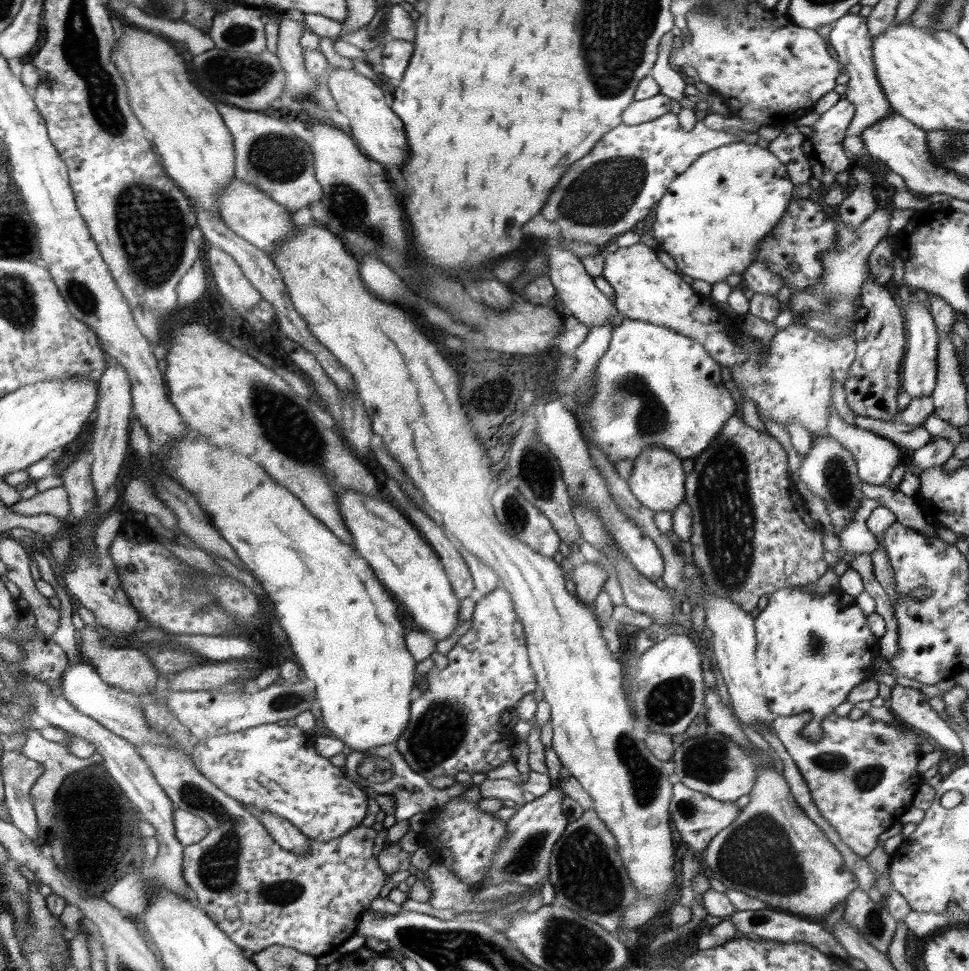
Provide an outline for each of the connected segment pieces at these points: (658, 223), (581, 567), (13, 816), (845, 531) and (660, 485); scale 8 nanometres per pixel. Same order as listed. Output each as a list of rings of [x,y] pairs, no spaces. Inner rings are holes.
[[[733,142],[726,146],[721,146],[701,154],[684,172],[681,172],[666,189],[662,198],[658,201],[656,206],[656,215],[654,223],[649,226],[649,231],[653,234],[660,250],[667,252],[674,258],[678,272],[686,279],[704,280],[708,284],[713,285],[715,282],[726,281],[730,274],[742,275],[743,272],[753,263],[753,258],[757,254],[758,247],[762,239],[767,237],[767,234],[778,224],[781,220],[783,212],[788,208],[788,203],[793,198],[794,185],[787,174],[786,165],[783,165],[773,152],[767,148],[762,148],[759,145],[749,144],[743,142]]]
[[[585,560],[572,570],[571,577],[576,586],[575,596],[580,602],[591,607],[598,593],[602,591],[608,573],[599,563]]]
[[[3,752],[1,775],[4,785],[4,804],[11,823],[39,849],[46,850],[46,844],[37,844],[40,824],[30,797],[30,789],[42,772],[44,772],[43,766],[25,757],[22,752]]]
[[[862,497],[859,506],[851,520],[838,534],[842,553],[851,552],[854,556],[859,554],[870,554],[874,552],[879,544],[873,532],[867,527],[868,516],[872,510],[879,506],[879,503],[872,498]]]
[[[647,446],[642,455],[634,459],[632,474],[628,484],[632,494],[652,512],[674,512],[685,500],[685,482],[687,473],[682,461],[672,451],[661,446]]]

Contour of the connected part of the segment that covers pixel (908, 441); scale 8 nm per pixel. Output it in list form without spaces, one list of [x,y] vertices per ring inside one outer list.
[[[855,414],[855,426],[862,430],[874,431],[880,436],[895,442],[899,447],[904,446],[904,448],[912,451],[926,446],[930,439],[934,437],[923,426],[910,426],[900,420],[886,422],[859,414]]]

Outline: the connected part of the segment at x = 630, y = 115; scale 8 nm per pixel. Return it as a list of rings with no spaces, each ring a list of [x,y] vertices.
[[[656,94],[652,98],[634,100],[622,112],[622,124],[636,126],[644,122],[651,122],[656,118],[670,112],[673,106],[672,99],[665,94]]]

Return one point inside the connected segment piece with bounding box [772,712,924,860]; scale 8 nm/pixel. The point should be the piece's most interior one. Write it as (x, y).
(862, 775)

